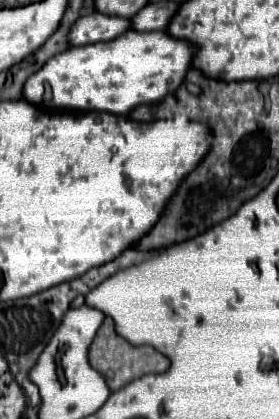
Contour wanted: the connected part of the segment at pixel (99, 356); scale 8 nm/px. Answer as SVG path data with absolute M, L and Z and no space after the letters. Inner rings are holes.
M107 316L103 326L99 328L91 348L89 348L89 362L91 366L101 372L109 384L109 388L115 392L115 390L121 390L125 384L129 384L131 380L137 380L145 374L151 374L151 372L165 372L169 368L169 358L165 358L161 352L157 352L155 348L151 346L133 346L129 344L125 338L121 338L117 332L115 332L115 324L113 320Z

